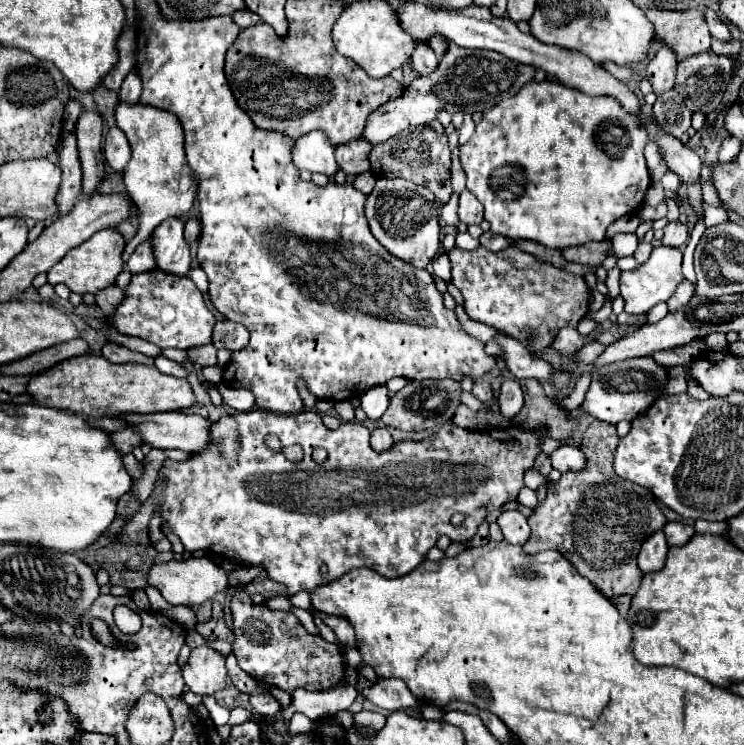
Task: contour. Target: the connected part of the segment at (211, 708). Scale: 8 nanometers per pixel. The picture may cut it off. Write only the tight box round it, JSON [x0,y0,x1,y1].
[202,697,230,725]

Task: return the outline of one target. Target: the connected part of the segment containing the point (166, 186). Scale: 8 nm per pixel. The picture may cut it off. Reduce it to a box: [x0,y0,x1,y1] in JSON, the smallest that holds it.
[116,103,198,259]

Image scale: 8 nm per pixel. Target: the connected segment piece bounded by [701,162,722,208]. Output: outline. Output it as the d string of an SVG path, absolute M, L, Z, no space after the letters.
M702 163L702 171L701 171L701 188L702 194L705 202L714 207L722 207L721 202L717 196L714 185L710 179L711 171L706 165L706 163Z

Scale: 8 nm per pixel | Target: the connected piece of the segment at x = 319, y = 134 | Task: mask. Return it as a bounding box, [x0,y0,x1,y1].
[292,131,340,177]

